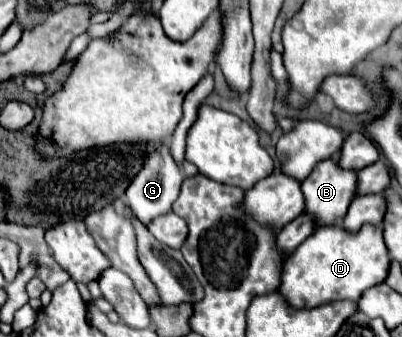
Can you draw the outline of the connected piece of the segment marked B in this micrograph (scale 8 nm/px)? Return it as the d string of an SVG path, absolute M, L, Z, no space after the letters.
M333 158L315 166L301 184L305 214L315 218L315 226L333 226L345 216L355 194L355 172L341 170Z

